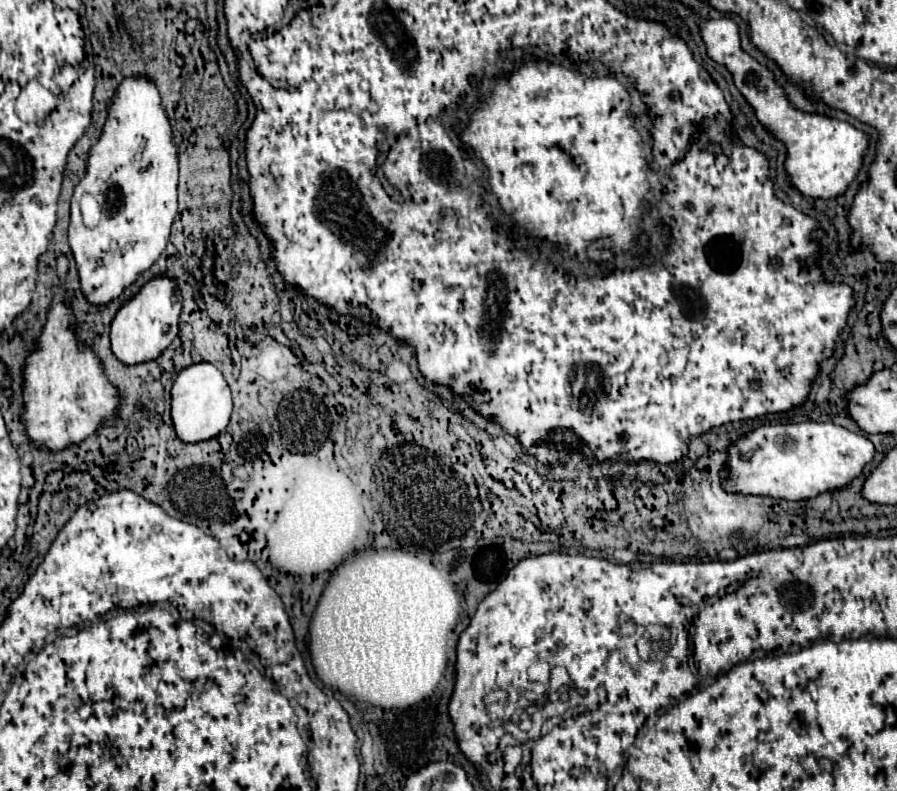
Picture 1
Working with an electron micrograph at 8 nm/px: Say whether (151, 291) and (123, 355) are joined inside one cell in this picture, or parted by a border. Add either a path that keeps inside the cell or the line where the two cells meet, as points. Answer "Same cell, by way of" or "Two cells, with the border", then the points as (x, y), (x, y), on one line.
Same cell, by way of (144, 322), (134, 345)

